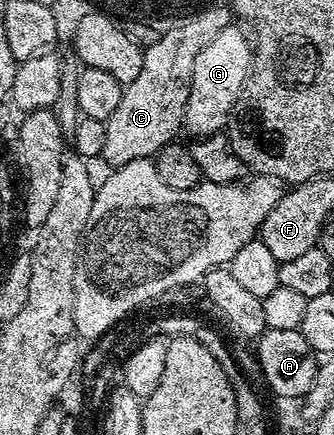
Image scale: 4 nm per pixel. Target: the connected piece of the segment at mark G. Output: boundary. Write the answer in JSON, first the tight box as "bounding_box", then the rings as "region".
{"bounding_box":[183,23,255,138],"region":[[[231,23],[226,26],[225,29],[219,30],[219,34],[215,34],[215,38],[211,38],[211,42],[207,42],[207,46],[203,46],[203,50],[199,50],[199,54],[195,58],[195,74],[191,74],[191,94],[187,98],[187,110],[185,111],[185,123],[183,125],[184,131],[187,133],[190,132],[193,135],[193,138],[204,138],[207,136],[215,136],[226,131],[225,123],[229,120],[229,115],[233,112],[233,107],[237,104],[237,99],[242,99],[243,93],[247,88],[247,81],[249,78],[249,73],[253,67],[253,54],[255,51],[254,45],[251,43],[250,37],[247,35],[245,37],[245,32],[238,26],[236,23]]]}

